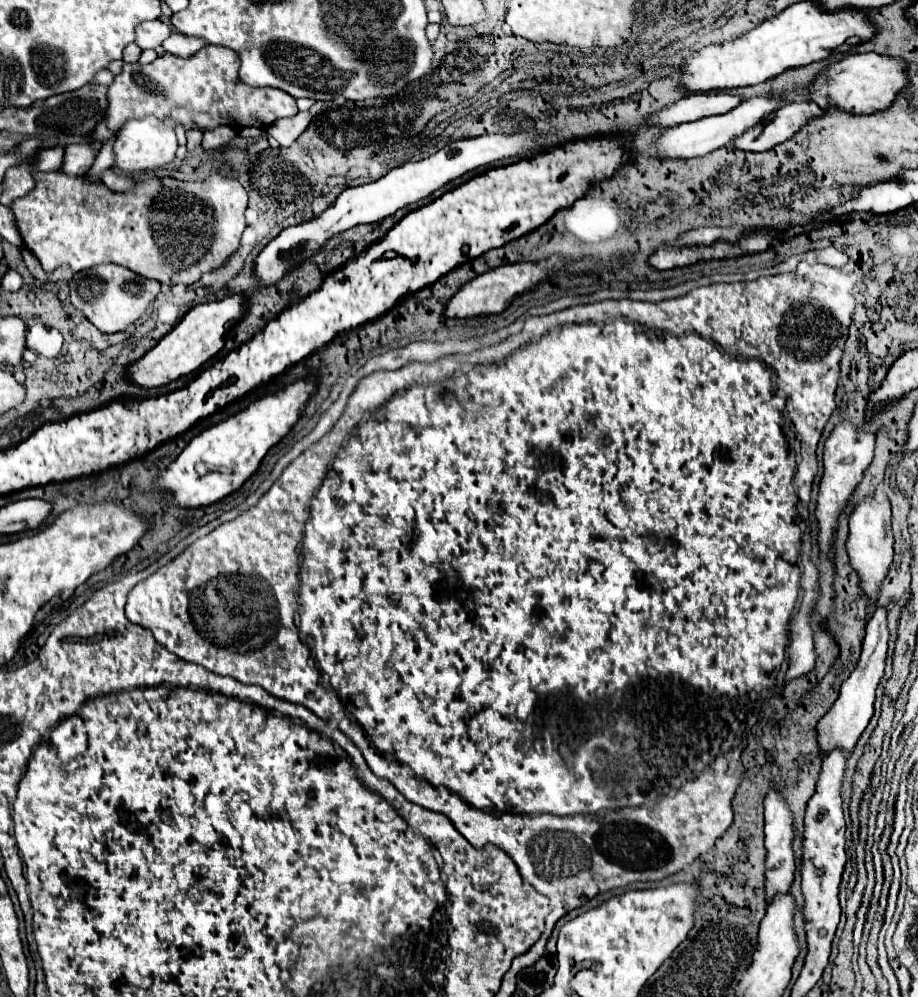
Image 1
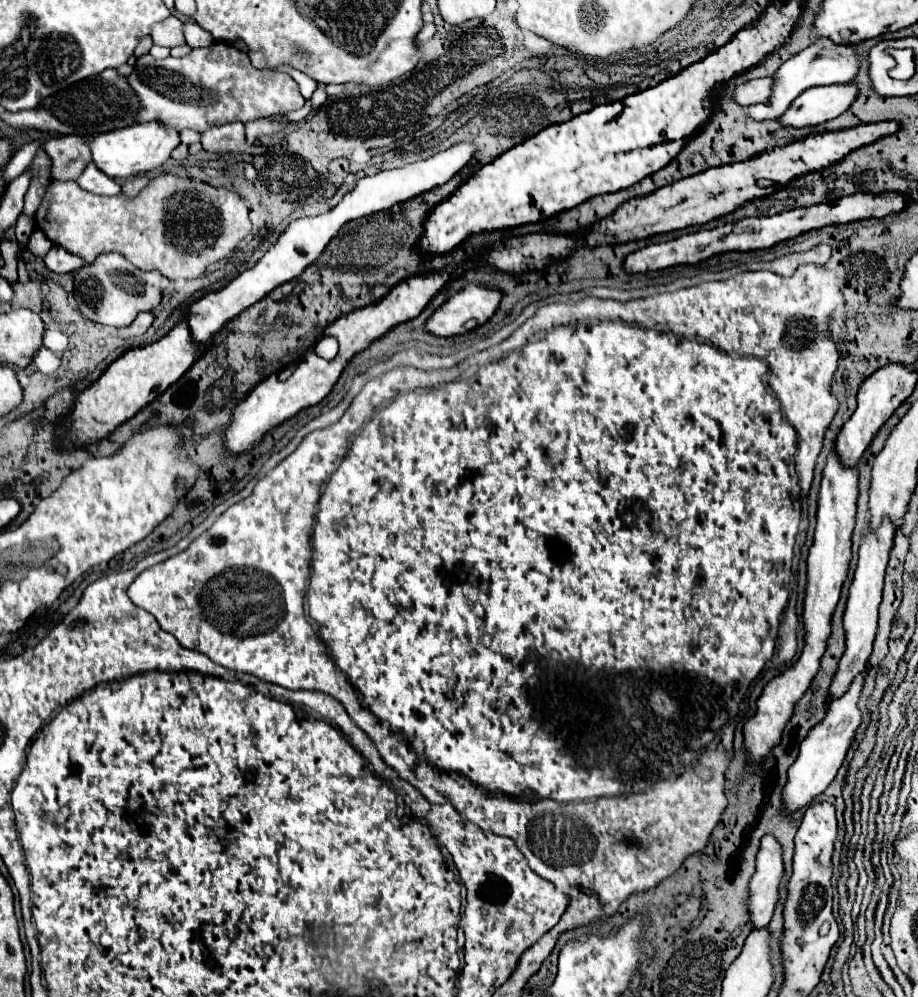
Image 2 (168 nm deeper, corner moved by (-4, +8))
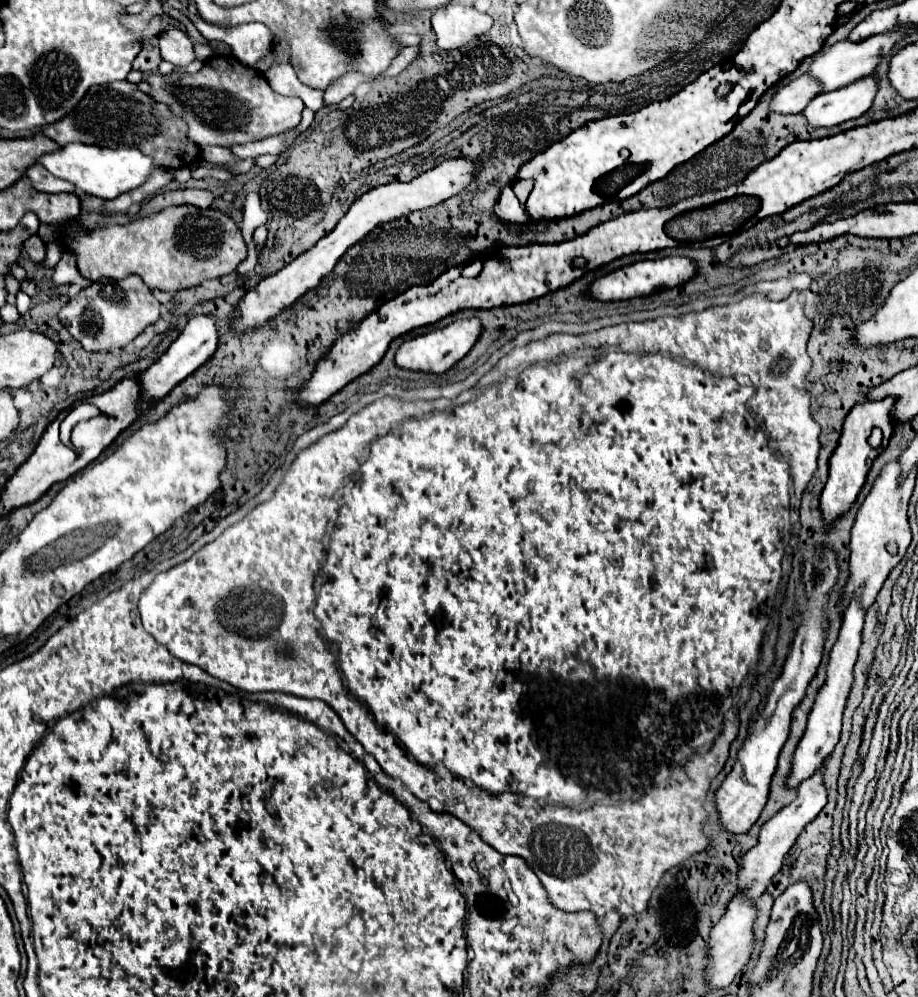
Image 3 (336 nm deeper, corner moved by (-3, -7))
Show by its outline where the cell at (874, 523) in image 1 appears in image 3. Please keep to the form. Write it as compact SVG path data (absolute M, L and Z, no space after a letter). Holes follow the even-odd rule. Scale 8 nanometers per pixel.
M856 598L850 602L848 610L844 612L842 628L840 628L836 644L832 646L830 660L828 660L828 666L826 666L826 682L816 694L816 700L814 700L812 710L808 714L804 736L800 738L800 742L794 750L794 756L792 756L792 768L790 768L790 774L786 778L786 788L790 788L790 790L798 790L798 786L808 776L812 776L812 772L816 772L816 768L820 768L820 764L830 756L830 752L838 744L840 726L842 726L842 712L844 712L844 704L846 704L846 698L848 698L848 692L850 692L850 686L852 686L852 668L856 664L858 648L860 648L864 614L866 612L864 612L864 608L860 608L860 602Z

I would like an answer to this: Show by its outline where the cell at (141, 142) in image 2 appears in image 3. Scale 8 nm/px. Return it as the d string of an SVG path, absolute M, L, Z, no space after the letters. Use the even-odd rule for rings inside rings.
M68 144L60 148L58 152L44 154L40 158L40 164L52 172L54 176L72 182L78 190L84 194L102 198L102 200L112 200L124 192L130 192L138 188L140 184L146 182L146 178L152 172L152 158L142 154L138 148L102 148L94 144Z

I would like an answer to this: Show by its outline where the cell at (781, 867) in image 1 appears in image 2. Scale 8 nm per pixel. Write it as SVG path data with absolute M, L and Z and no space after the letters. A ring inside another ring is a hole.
M773 835L761 839L757 853L757 871L749 883L749 911L755 927L769 925L775 905L779 901L779 885L783 877L783 849Z

